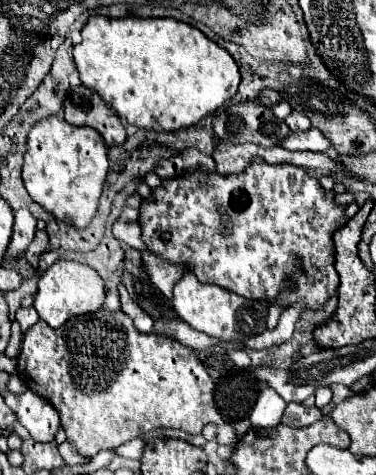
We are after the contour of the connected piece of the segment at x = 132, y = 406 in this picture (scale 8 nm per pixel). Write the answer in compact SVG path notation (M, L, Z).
M102 308L82 314L60 328L50 328L38 320L24 332L22 350L18 354L18 376L28 390L46 398L62 414L62 430L80 456L92 458L104 448L118 448L152 428L178 428L200 434L206 424L216 422L218 442L234 444L232 426L224 426L224 418L214 402L214 382L198 360L196 352L174 338L160 334L142 334L134 328L124 312Z

